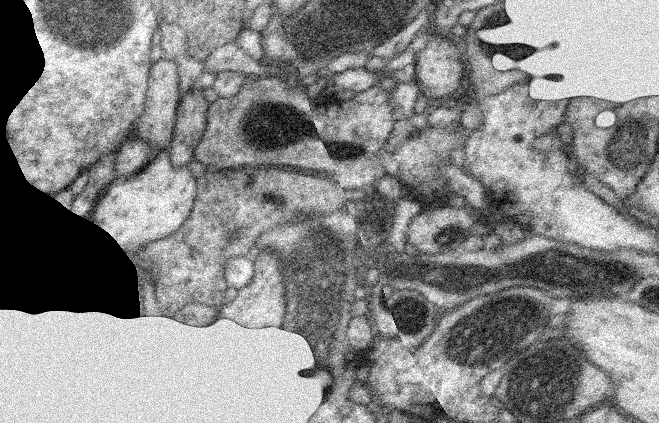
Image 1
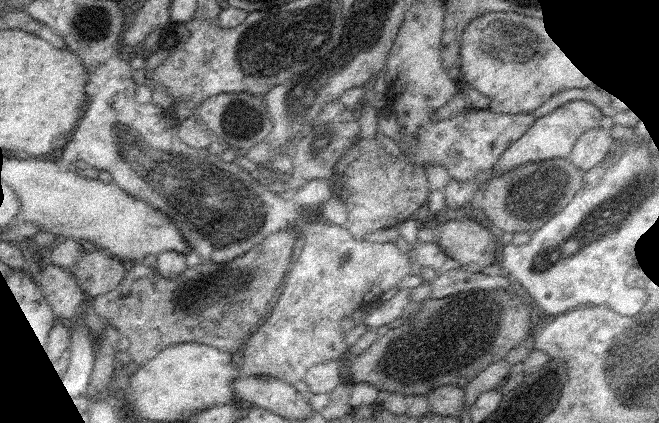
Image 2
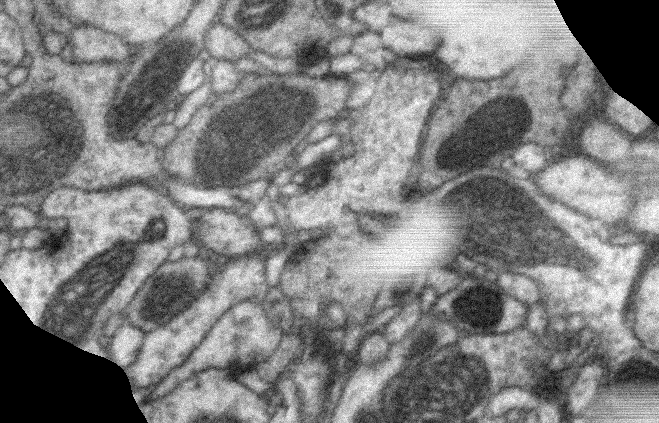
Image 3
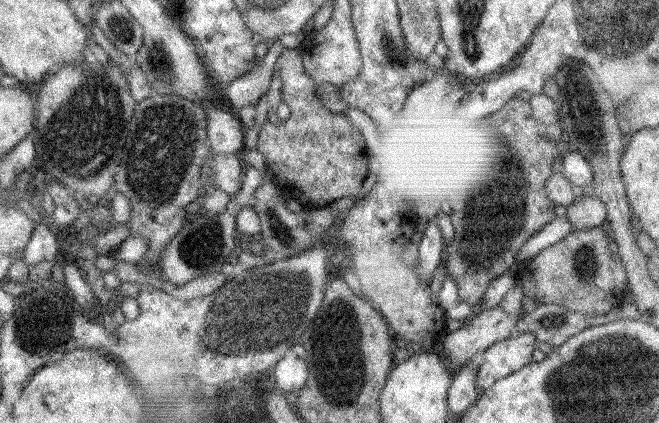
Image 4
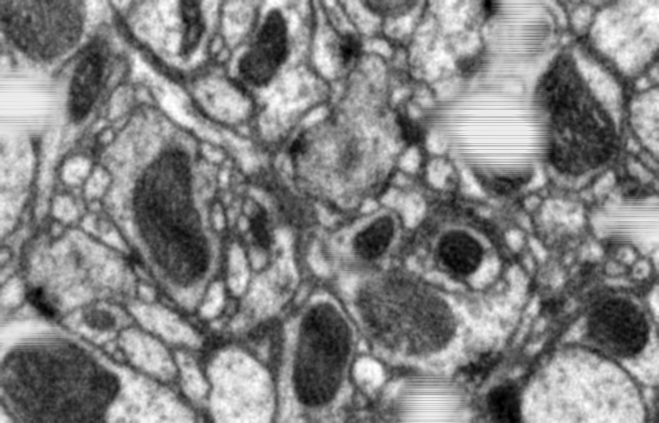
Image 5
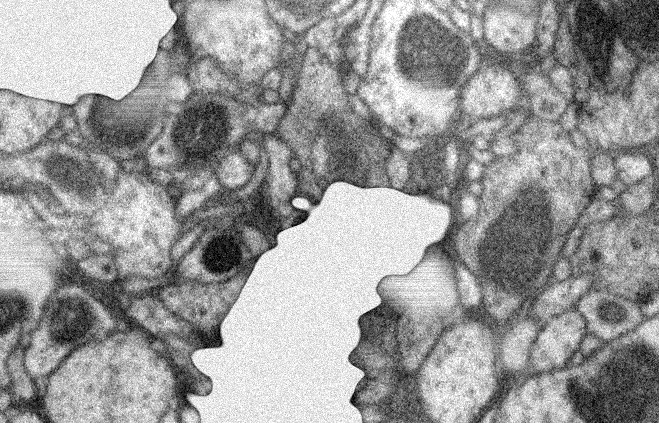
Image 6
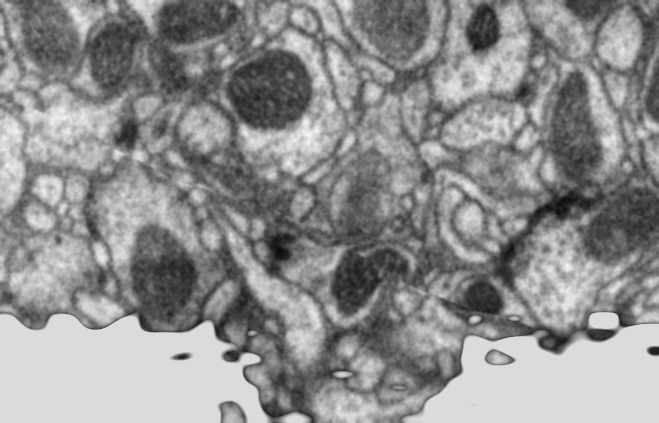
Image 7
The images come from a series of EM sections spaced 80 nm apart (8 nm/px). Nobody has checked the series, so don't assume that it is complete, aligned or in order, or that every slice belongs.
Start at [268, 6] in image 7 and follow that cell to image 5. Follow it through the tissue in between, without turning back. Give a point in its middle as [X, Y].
[238, 9]

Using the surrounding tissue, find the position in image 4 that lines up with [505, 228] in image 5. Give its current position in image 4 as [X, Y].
[153, 228]

